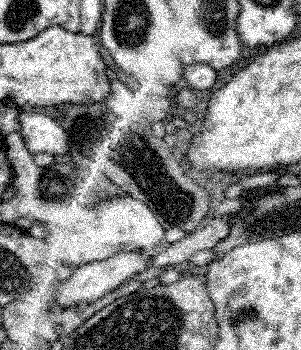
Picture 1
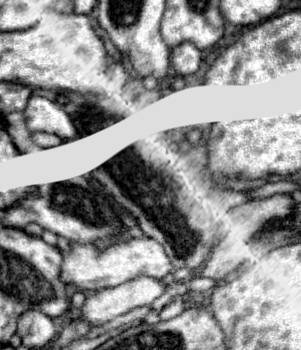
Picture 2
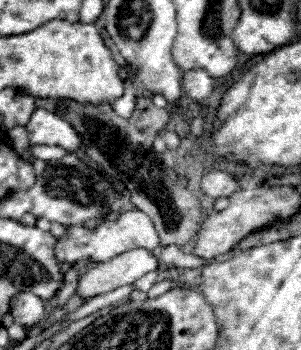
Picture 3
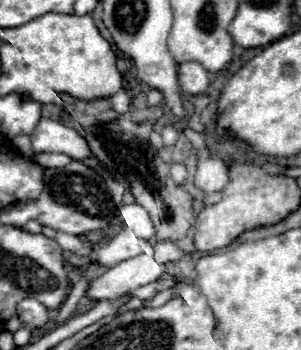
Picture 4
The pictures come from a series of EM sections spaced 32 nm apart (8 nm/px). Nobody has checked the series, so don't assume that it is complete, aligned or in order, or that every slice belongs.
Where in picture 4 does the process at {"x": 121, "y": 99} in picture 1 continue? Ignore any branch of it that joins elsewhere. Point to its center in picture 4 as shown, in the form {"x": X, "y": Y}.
{"x": 121, "y": 101}

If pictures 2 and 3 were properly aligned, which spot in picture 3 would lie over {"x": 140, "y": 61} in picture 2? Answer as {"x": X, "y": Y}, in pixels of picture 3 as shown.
{"x": 149, "y": 77}

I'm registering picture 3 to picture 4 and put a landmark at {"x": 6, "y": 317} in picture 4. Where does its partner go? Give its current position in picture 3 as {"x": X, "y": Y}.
{"x": 2, "y": 310}

